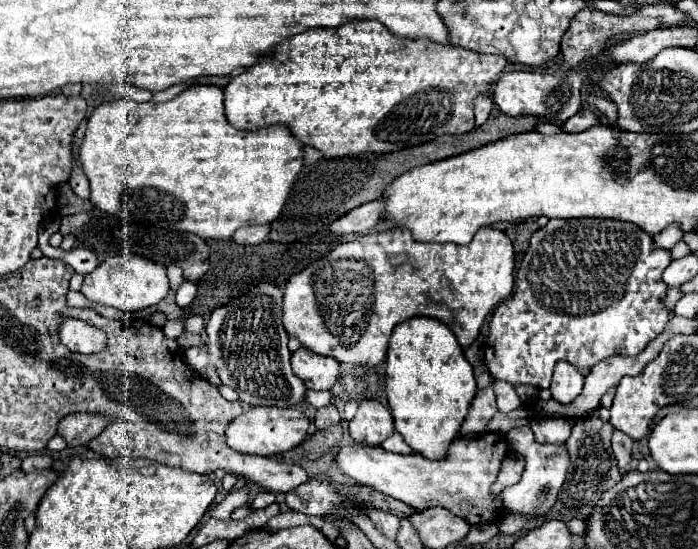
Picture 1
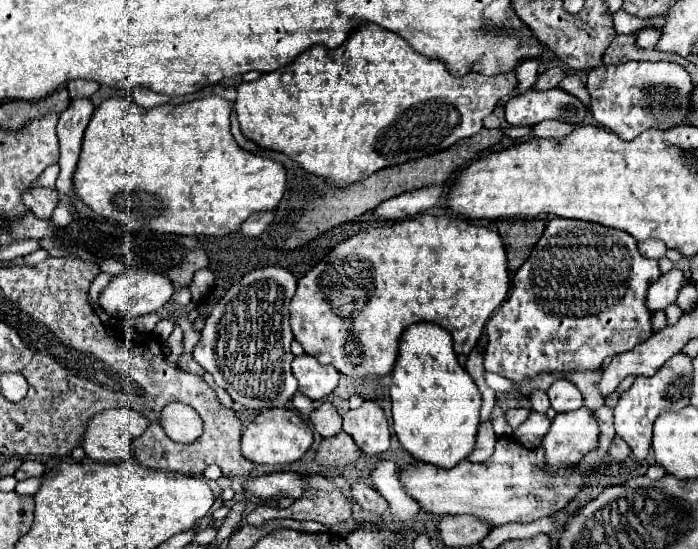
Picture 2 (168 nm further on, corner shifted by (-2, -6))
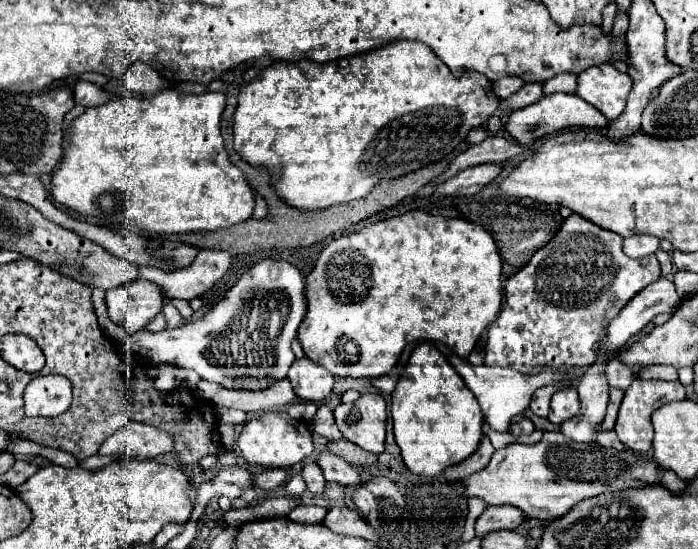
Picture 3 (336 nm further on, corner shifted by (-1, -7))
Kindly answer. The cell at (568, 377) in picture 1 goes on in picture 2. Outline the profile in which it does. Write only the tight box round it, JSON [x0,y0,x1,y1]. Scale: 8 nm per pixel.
[548,378,584,414]

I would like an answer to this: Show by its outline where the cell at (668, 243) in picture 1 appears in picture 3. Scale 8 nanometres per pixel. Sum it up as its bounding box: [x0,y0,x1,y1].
[623,235,659,259]

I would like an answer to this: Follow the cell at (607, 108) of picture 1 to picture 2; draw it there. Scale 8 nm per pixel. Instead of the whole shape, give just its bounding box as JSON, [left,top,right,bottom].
[560,74,590,106]

